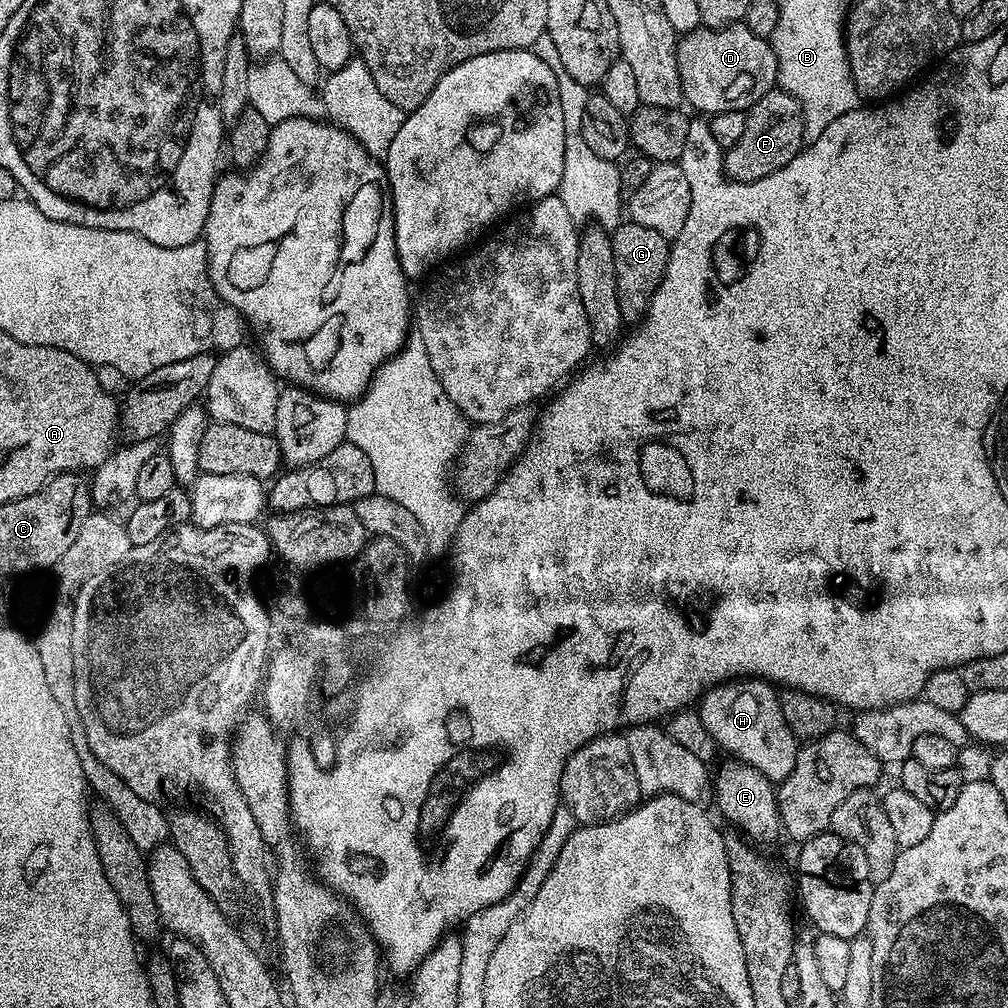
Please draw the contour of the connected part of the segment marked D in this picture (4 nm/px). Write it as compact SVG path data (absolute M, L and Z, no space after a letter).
M740 22L726 28L699 27L685 36L683 33L676 46L683 99L700 111L697 113L742 112L753 108L758 98L777 87L776 55L765 37L754 34Z

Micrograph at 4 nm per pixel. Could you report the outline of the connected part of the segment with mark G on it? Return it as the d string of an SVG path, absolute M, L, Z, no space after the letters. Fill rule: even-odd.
M631 222L617 224L611 229L610 235L614 246L614 274L618 278L620 309L625 321L643 321L668 265L669 237L658 234L658 230L650 230L650 226Z

